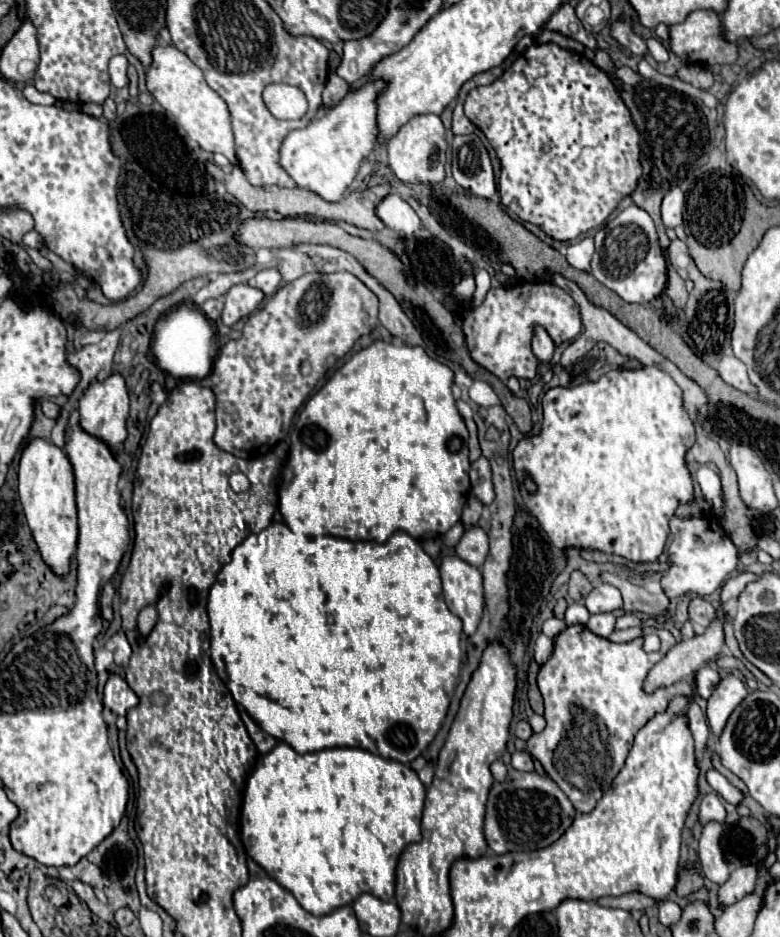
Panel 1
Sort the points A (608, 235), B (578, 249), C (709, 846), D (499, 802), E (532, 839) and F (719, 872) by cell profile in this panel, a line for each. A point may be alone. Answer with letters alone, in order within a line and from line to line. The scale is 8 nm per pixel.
A
B
C F
D E

